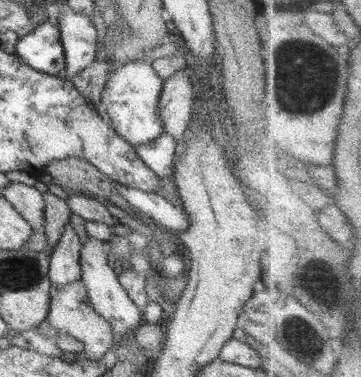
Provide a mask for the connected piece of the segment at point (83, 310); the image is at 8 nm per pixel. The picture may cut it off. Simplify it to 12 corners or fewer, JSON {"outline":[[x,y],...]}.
{"outline":[[82,281],[53,287],[52,330],[84,343],[99,361],[114,332],[91,306]]}

